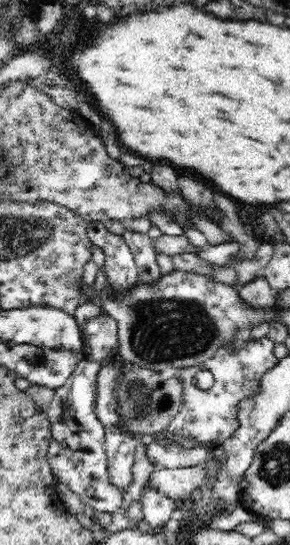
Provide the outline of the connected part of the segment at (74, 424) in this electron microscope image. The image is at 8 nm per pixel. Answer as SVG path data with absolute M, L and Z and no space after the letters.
M81 356L76 369L65 385L54 390L47 415L51 422L51 439L47 449L47 461L57 477L80 497L84 505L91 505L100 512L112 514L123 507L123 496L114 485L111 486L105 441L105 426L97 418L97 381L101 363Z

